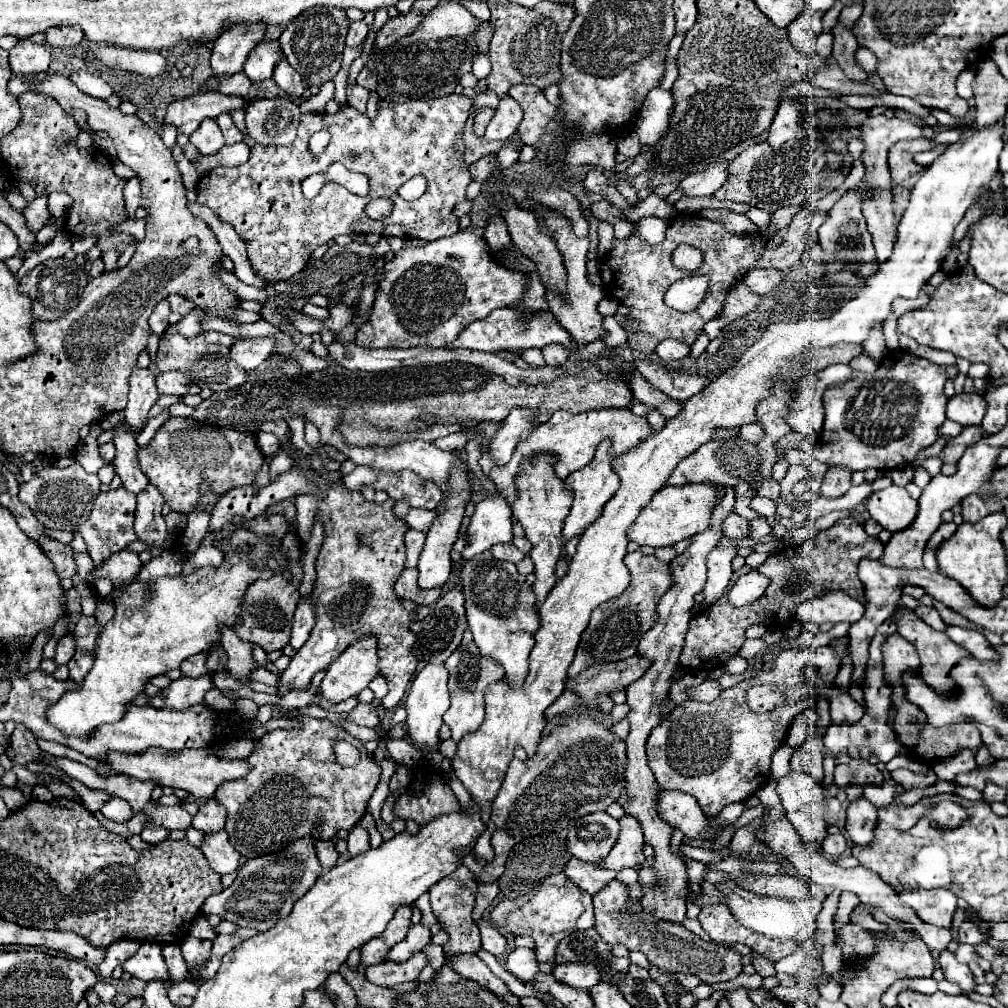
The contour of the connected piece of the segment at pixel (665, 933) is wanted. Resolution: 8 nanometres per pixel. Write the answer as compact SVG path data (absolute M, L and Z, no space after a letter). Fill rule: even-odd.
M612 880L604 892L598 892L594 896L594 914L596 914L596 930L602 936L602 940L610 946L622 944L630 952L640 950L646 954L650 964L664 968L670 974L676 972L688 972L696 974L706 984L720 984L734 980L742 972L740 954L732 948L714 946L714 942L706 942L700 936L692 934L690 930L682 928L680 924L668 924L662 920L654 920L652 916L642 912L642 906L628 904L628 892L626 886L618 880Z

